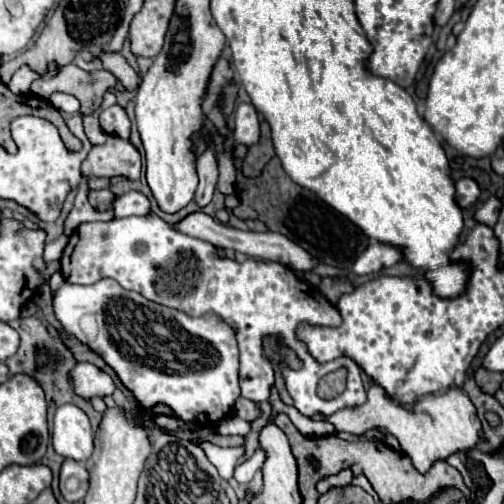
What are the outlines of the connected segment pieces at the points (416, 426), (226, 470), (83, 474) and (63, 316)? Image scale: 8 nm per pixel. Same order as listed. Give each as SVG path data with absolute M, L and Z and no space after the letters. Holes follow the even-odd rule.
M370 385L368 399L364 405L340 409L330 417L316 413L310 419L328 421L336 427L336 431L348 431L348 433L362 433L374 427L386 429L398 439L402 451L410 457L410 461L414 461L414 467L418 469L418 473L428 473L434 461L446 461L450 455L458 451L476 449L480 443L480 431L482 431L480 419L476 415L476 407L472 405L470 397L464 395L460 389L448 389L440 395L420 397L416 401L416 409L408 413L396 401L392 401L378 385Z
M196 441L196 445L206 453L206 457L214 463L218 473L228 481L234 473L236 462L245 453L244 447L232 447L232 449L222 449L210 441Z
M66 459L60 471L60 491L66 501L76 503L82 501L88 491L88 471L84 463L74 459Z
M102 279L94 285L64 283L54 295L54 313L66 333L98 353L116 371L122 385L134 395L142 421L152 421L168 433L174 433L186 423L214 429L218 421L232 413L236 399L240 399L236 333L216 313L188 317L182 311L148 301L140 293L122 289L114 279ZM158 403L166 405L170 413L154 413L152 409Z

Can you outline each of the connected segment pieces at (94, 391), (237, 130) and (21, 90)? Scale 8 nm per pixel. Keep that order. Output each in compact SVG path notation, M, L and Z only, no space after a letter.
M76 363L70 371L70 381L74 393L86 401L92 401L94 397L102 399L106 395L112 395L116 389L112 377L92 363Z
M248 103L238 105L238 109L234 113L232 137L234 137L234 143L242 143L242 145L258 143L260 123L258 123L258 115L256 115L254 105L248 105Z
M22 67L22 69L18 69L18 71L14 73L14 77L10 79L8 89L10 89L14 95L24 95L24 93L28 93L30 83L32 83L34 79L38 79L38 77L40 77L40 75L36 75L36 73L30 71L28 67Z

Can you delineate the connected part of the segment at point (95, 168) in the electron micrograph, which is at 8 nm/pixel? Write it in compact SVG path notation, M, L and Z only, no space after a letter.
M110 135L104 145L92 147L86 161L82 163L82 175L94 177L114 177L126 175L128 179L138 179L142 171L142 161L138 149L130 139Z

